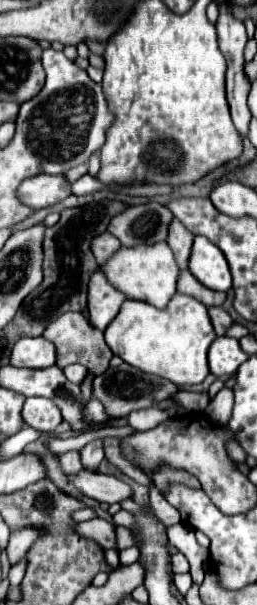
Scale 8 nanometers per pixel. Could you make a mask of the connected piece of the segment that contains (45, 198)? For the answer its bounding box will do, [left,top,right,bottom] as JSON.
[17,174,71,208]

